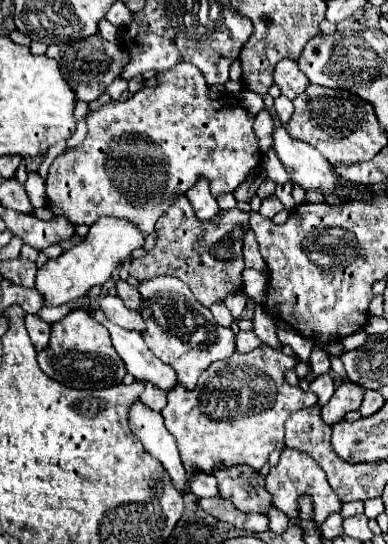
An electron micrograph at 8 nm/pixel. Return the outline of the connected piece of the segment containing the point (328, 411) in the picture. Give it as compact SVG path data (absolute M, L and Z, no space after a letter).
M342 382L334 396L330 398L330 402L322 408L322 420L332 426L336 422L340 422L348 412L352 410L358 410L360 404L362 404L362 396L364 396L364 390L360 386L356 386L354 382Z

